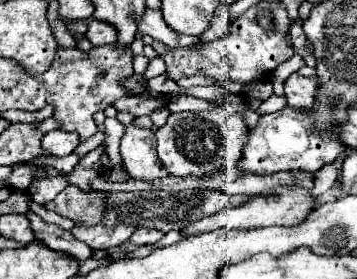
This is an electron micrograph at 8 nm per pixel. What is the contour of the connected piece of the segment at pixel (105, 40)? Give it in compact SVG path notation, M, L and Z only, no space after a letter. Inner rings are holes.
M93 20L89 24L87 38L93 46L105 46L105 44L113 44L117 40L117 36L113 32L113 26L107 26L105 22L99 22L99 20Z

